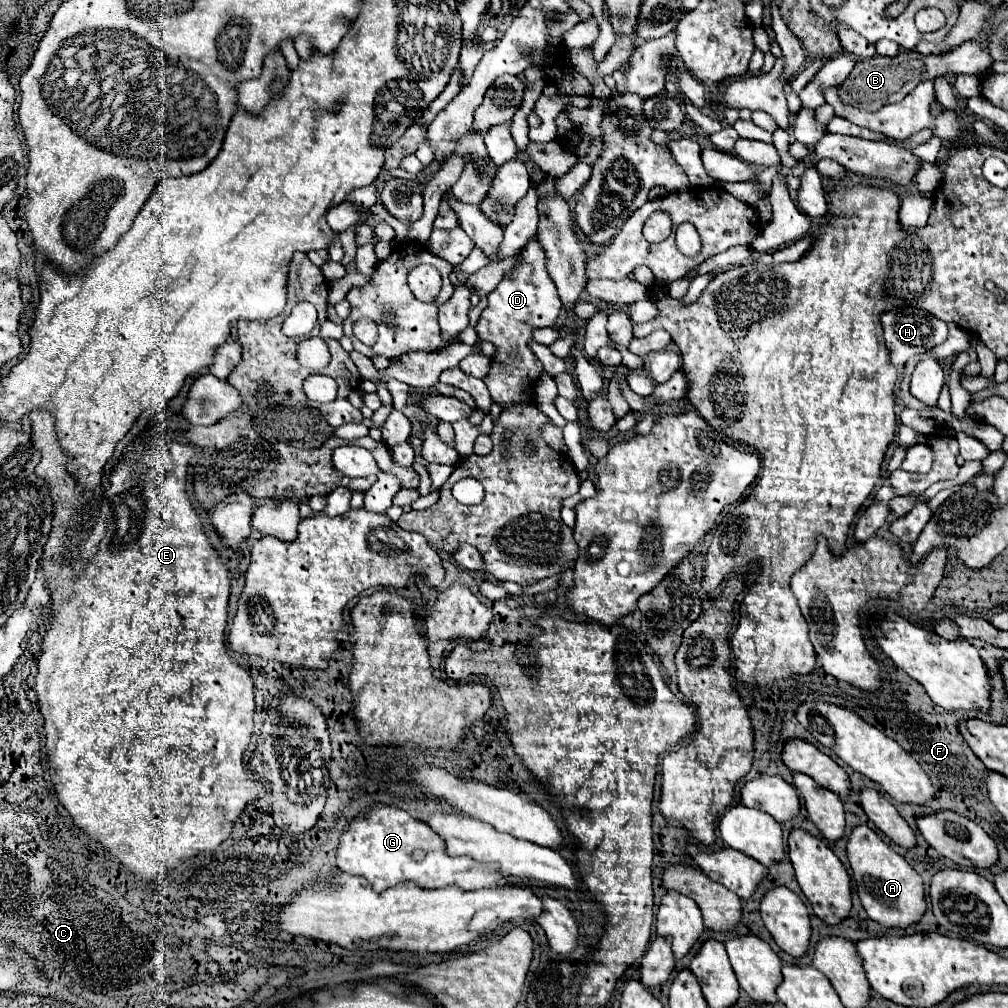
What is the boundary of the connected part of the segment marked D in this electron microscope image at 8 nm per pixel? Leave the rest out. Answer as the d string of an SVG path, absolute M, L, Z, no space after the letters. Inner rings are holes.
M532 240L520 252L516 268L508 270L500 284L488 294L488 308L480 314L476 326L480 340L496 344L496 358L492 360L492 368L484 382L492 394L492 400L502 404L502 408L506 408L512 402L530 400L526 396L528 392L524 390L524 386L536 384L538 374L542 370L542 362L528 348L528 342L532 340L532 330L553 327L561 309L562 302L554 288L554 282L546 272L546 252L538 244L538 240Z

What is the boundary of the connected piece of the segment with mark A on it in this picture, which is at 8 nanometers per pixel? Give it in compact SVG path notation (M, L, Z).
M856 826L848 838L846 856L852 866L858 896L868 916L884 926L910 926L920 920L926 910L924 884L920 874L906 862L904 856L896 854L872 828Z

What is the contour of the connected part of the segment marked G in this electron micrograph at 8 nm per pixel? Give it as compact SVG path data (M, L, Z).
M372 802L364 812L358 812L354 818L348 820L336 848L336 866L342 872L364 876L376 892L382 892L402 882L412 882L424 890L434 890L442 886L476 890L508 884L508 880L500 876L494 866L476 864L466 856L448 856L444 852L442 838L434 834L428 824L384 802Z

